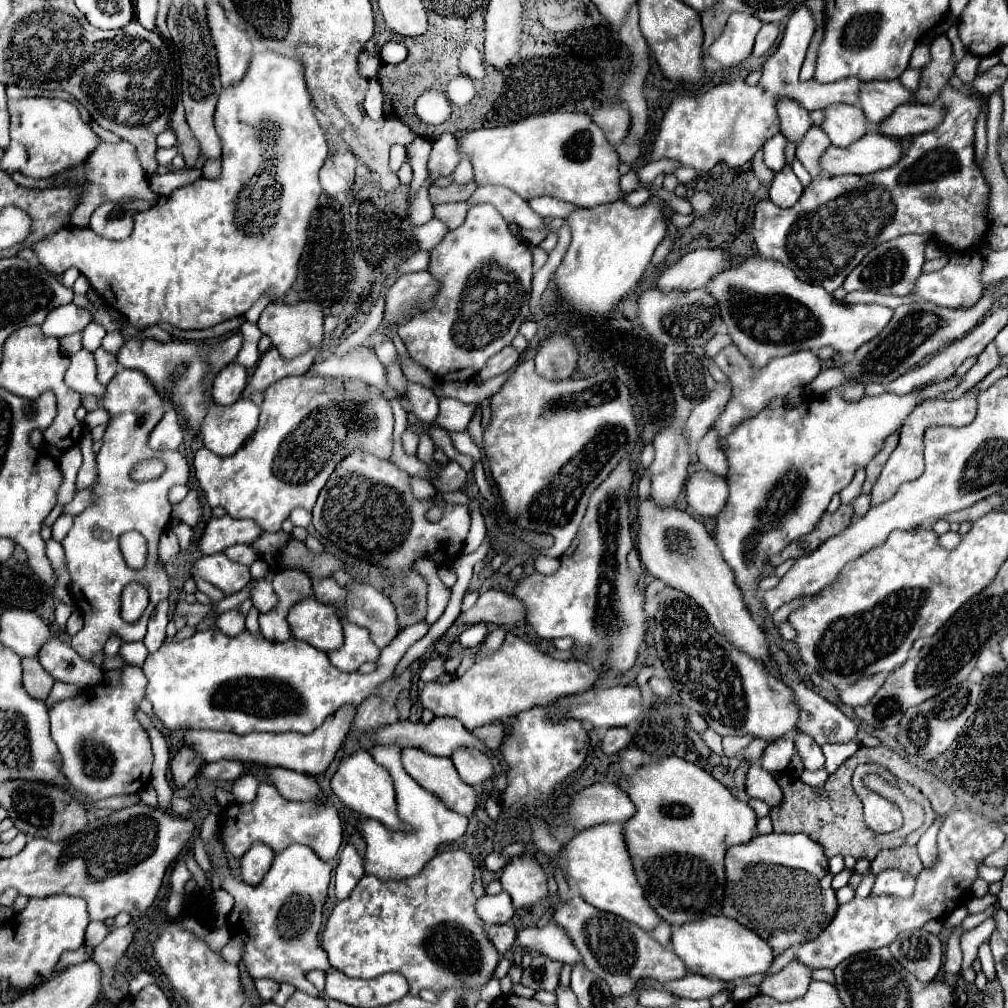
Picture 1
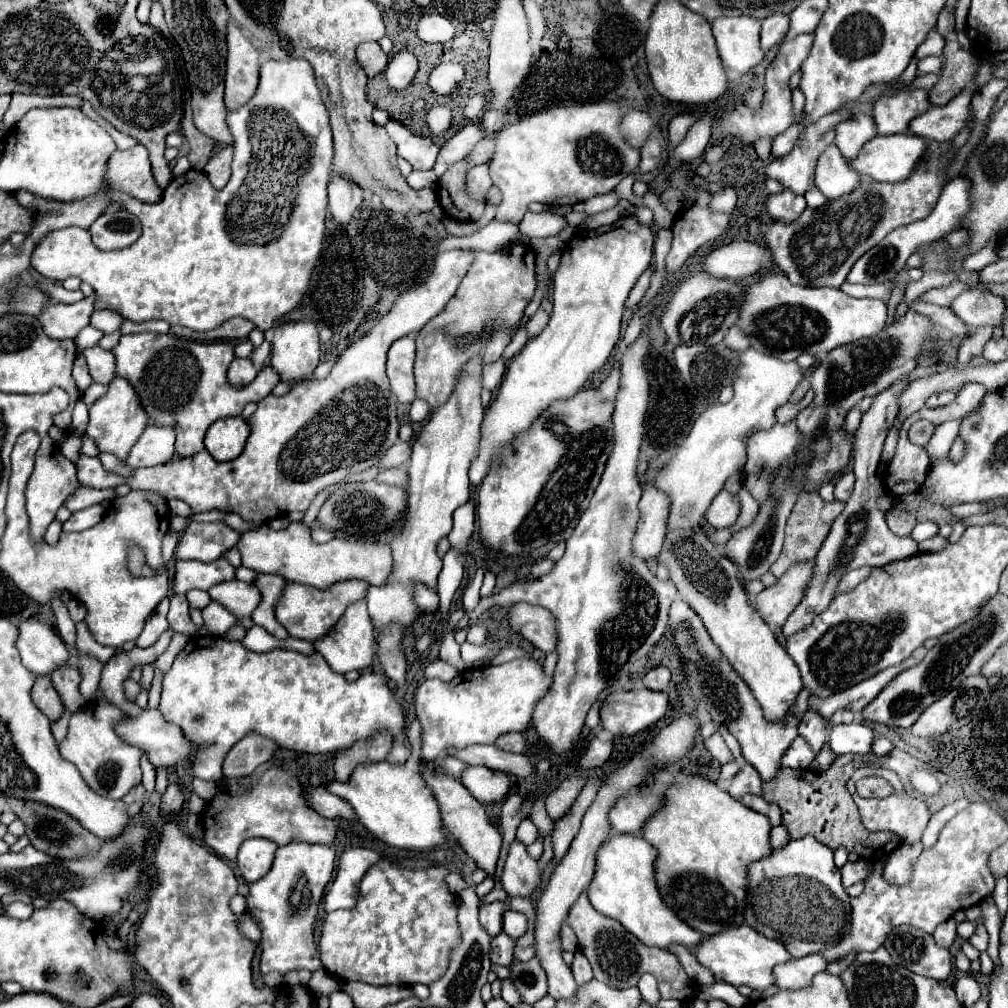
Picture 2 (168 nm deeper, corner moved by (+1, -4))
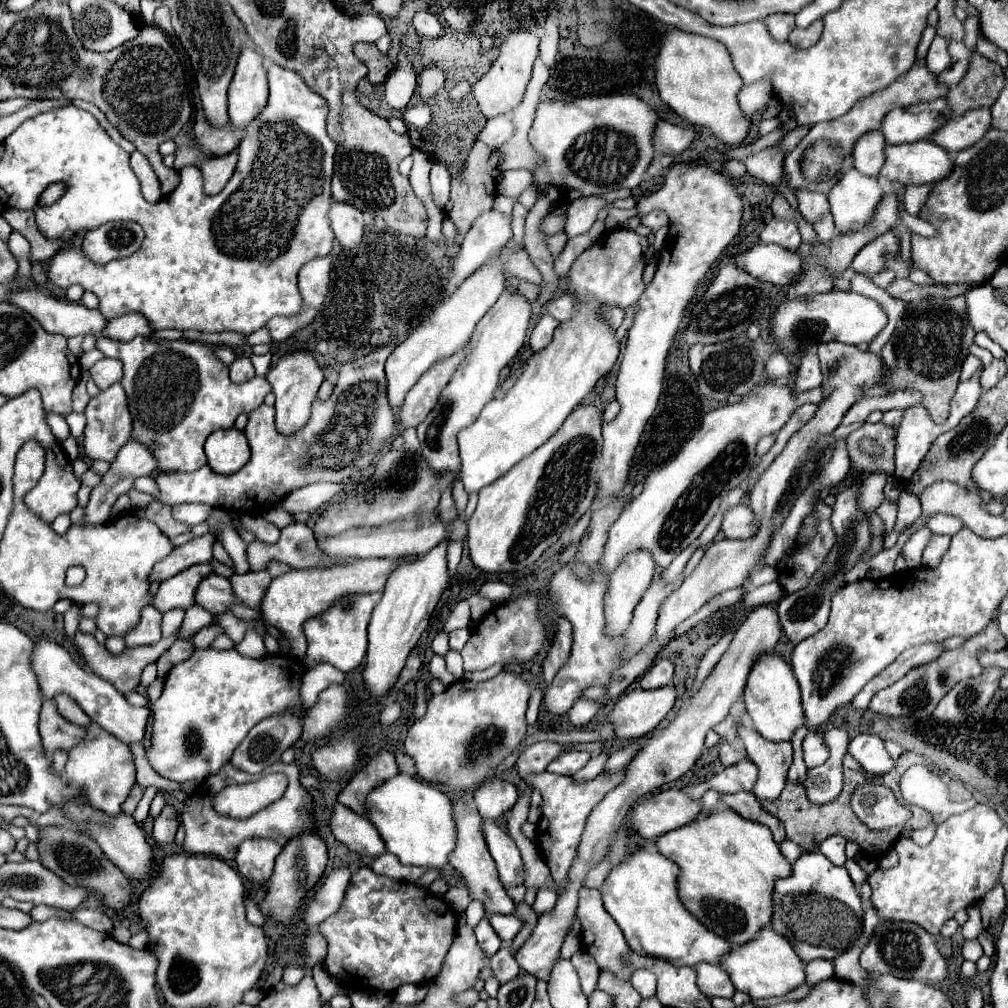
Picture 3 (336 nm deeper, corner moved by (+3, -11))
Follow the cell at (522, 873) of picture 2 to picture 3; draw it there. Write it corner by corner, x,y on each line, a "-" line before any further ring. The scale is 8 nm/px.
483,821
481,831
483,831
483,837
487,841
489,853
491,853
491,857
497,863
497,871
499,871
501,883
505,887
507,885
519,885
519,883
523,883
525,881
523,861
521,861
517,845
509,837
509,833
505,829
501,829
493,821

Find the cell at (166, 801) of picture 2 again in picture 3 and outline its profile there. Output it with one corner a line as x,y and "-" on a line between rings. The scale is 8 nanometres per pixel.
167,805
163,809
163,813
155,819
155,827
153,827
153,839
159,843
159,845
167,845
167,843
173,843
175,839
175,833
177,833
177,827
179,827
179,819
177,819
177,811

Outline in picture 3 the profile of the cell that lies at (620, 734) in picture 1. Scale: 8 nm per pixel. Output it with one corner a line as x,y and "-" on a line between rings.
567,751
561,757
557,757
555,761
551,761
547,771
549,773
557,773
557,775
573,777
589,761
589,757
591,755
587,751

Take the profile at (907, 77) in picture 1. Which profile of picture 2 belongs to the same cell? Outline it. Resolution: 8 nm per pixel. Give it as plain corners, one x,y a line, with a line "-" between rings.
929,56
929,58
919,60
917,76
925,76
925,74
939,74
939,70
941,70
941,60
939,60
937,56

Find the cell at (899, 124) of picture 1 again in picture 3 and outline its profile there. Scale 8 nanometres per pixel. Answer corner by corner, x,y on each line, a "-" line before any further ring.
973,109
967,115
957,117
957,121
947,123
937,131
931,141
945,147
949,153
957,153
973,147
977,141
985,137
991,127
991,111
989,109

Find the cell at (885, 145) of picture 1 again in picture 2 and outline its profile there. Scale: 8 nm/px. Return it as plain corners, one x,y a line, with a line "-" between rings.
909,132
901,134
901,136
875,136
861,148
859,156
855,160
851,160
849,166
861,178
871,178
877,182
899,182
911,174
911,168
915,168
915,164
923,156
925,146
927,146
925,138
919,138

